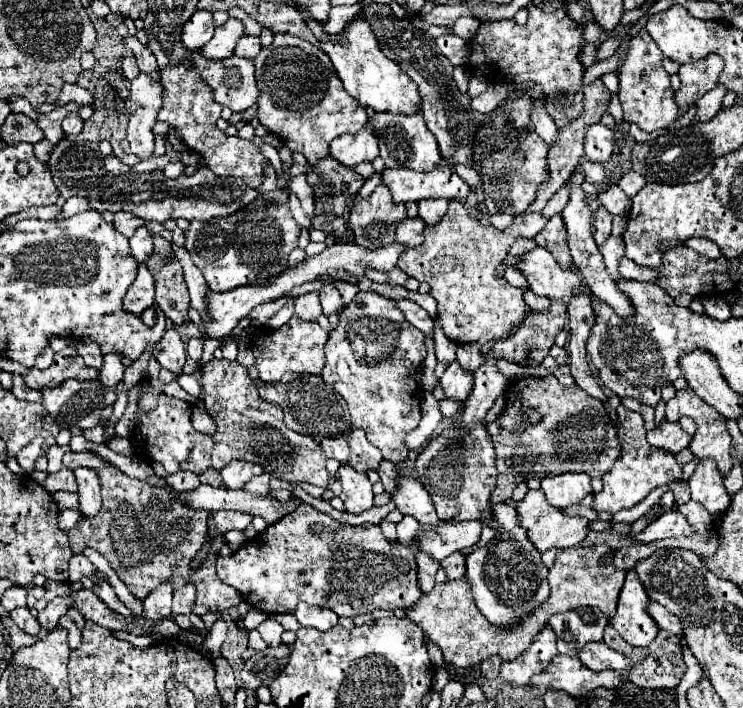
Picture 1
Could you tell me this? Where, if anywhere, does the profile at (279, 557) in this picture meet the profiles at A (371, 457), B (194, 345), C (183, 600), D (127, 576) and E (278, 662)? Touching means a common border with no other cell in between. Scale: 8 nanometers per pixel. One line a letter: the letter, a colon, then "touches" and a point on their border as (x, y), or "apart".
A: apart
B: apart
C: apart
D: touches (224, 581)
E: apart

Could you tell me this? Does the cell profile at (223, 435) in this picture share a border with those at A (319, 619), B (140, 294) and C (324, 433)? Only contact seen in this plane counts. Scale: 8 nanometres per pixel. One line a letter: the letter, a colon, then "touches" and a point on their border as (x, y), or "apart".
A: apart
B: apart
C: touches (285, 424)

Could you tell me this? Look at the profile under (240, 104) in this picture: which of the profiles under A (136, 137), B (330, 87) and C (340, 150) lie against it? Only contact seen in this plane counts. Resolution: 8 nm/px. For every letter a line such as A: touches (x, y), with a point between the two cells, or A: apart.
A: apart
B: touches (255, 80)
C: apart

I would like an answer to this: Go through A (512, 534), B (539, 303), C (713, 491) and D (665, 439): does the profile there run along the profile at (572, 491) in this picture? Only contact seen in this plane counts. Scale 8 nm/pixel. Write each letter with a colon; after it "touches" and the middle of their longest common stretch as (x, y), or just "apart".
A: apart
B: apart
C: apart
D: apart

